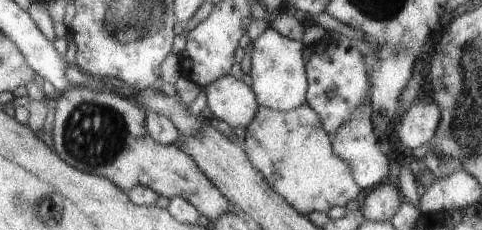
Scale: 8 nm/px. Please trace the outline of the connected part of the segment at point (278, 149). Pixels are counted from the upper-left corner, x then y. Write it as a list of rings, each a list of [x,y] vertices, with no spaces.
[[[307,102],[284,112],[258,106],[244,129],[243,148],[249,163],[297,213],[326,213],[331,207],[345,206],[361,190],[353,181],[347,163],[333,153],[330,137]]]

